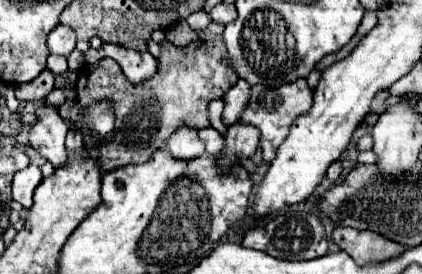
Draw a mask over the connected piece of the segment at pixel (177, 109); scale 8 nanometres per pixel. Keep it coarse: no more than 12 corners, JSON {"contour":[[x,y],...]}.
{"contour":[[222,35],[160,43],[158,71],[132,85],[100,59],[76,81],[82,107],[110,99],[102,171],[144,163],[238,81]]}

